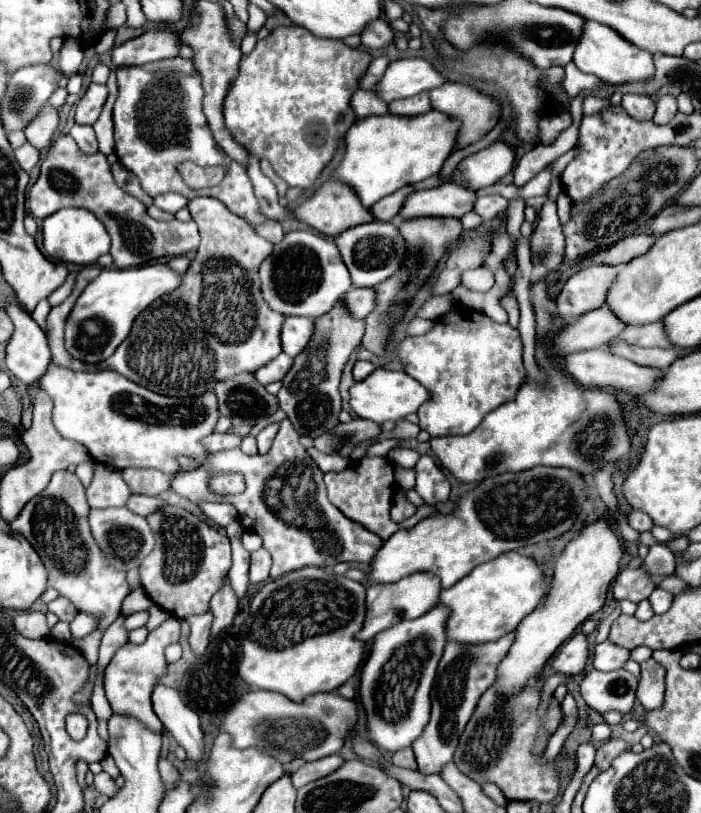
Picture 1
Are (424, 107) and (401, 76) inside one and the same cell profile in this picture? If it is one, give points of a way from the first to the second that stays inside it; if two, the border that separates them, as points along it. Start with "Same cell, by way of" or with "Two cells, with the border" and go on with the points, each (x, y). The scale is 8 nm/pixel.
Two cells, with the border (388, 104), (392, 103), (392, 101), (397, 101), (398, 99), (407, 99), (408, 97), (413, 97), (414, 95), (419, 95), (423, 92), (429, 92)

